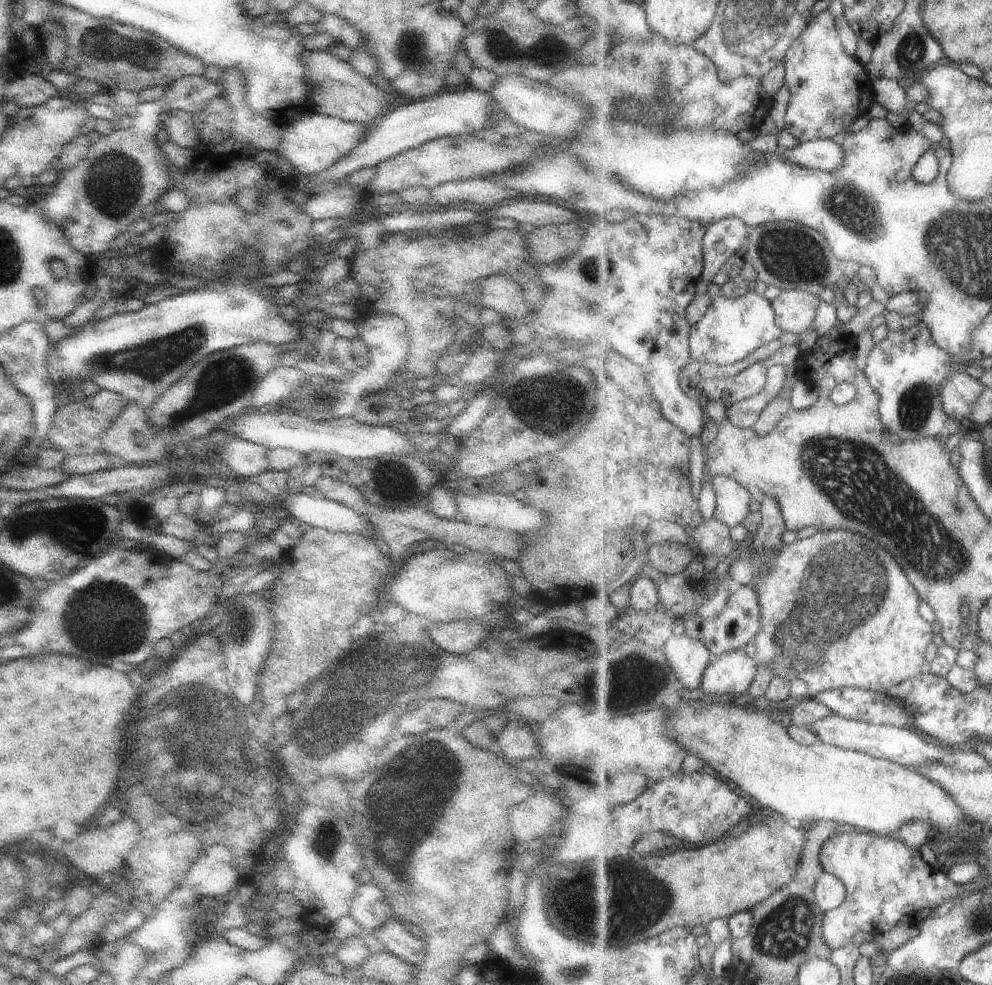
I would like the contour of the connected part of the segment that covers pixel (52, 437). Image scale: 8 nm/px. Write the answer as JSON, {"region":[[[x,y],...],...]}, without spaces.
{"region":[[[99,389],[90,397],[84,397],[80,402],[67,402],[56,407],[51,426],[47,433],[46,445],[55,446],[69,455],[93,454],[101,450],[101,440],[119,413],[125,408],[127,401],[120,394]]]}

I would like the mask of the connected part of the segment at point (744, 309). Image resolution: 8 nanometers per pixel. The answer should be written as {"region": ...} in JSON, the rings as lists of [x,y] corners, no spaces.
{"region":[[[753,290],[735,298],[719,295],[691,327],[691,358],[700,363],[721,366],[735,364],[771,340],[781,338],[783,333],[776,323],[772,302],[765,295],[759,295]]]}

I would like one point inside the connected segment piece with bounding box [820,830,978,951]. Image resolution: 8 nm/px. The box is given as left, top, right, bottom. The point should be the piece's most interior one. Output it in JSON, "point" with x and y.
{"point":[888,882]}

